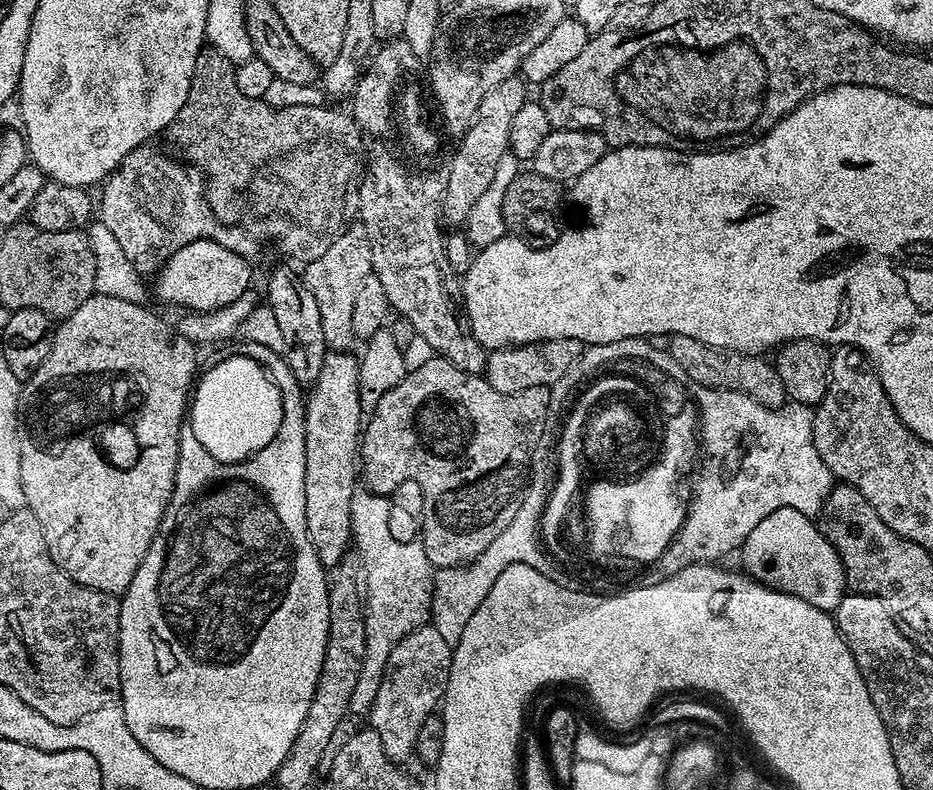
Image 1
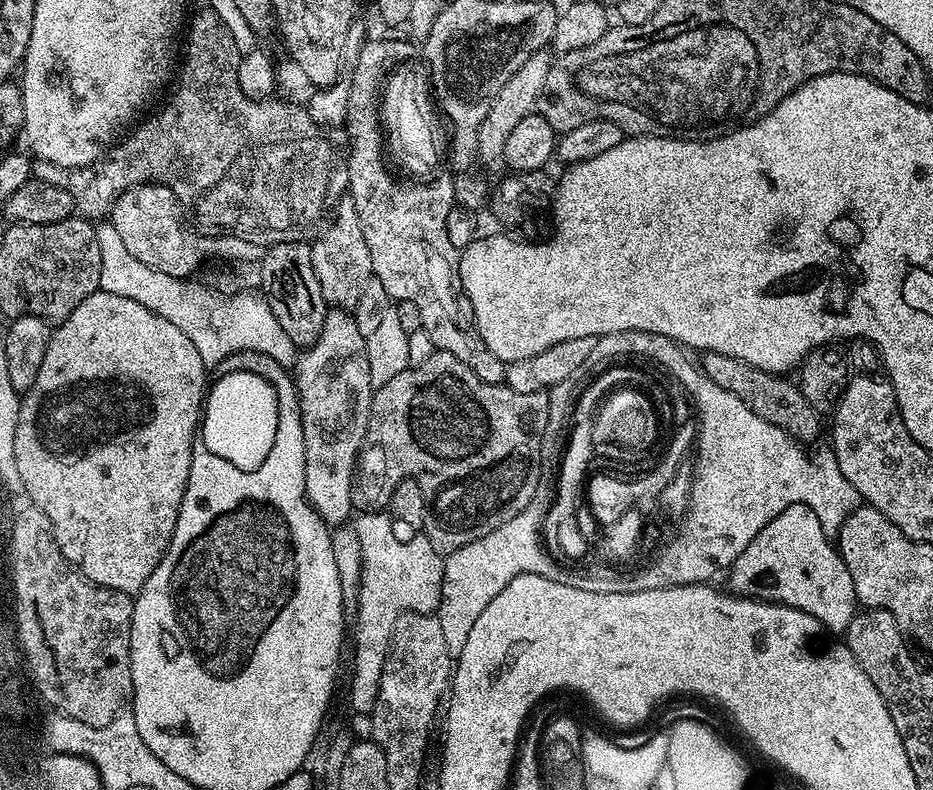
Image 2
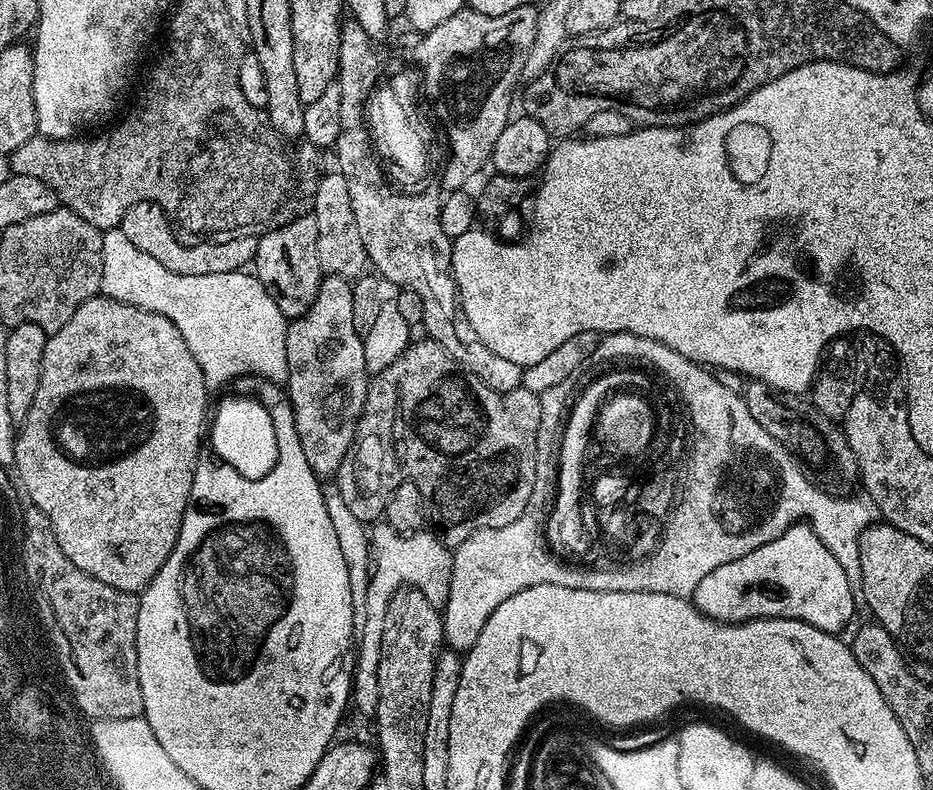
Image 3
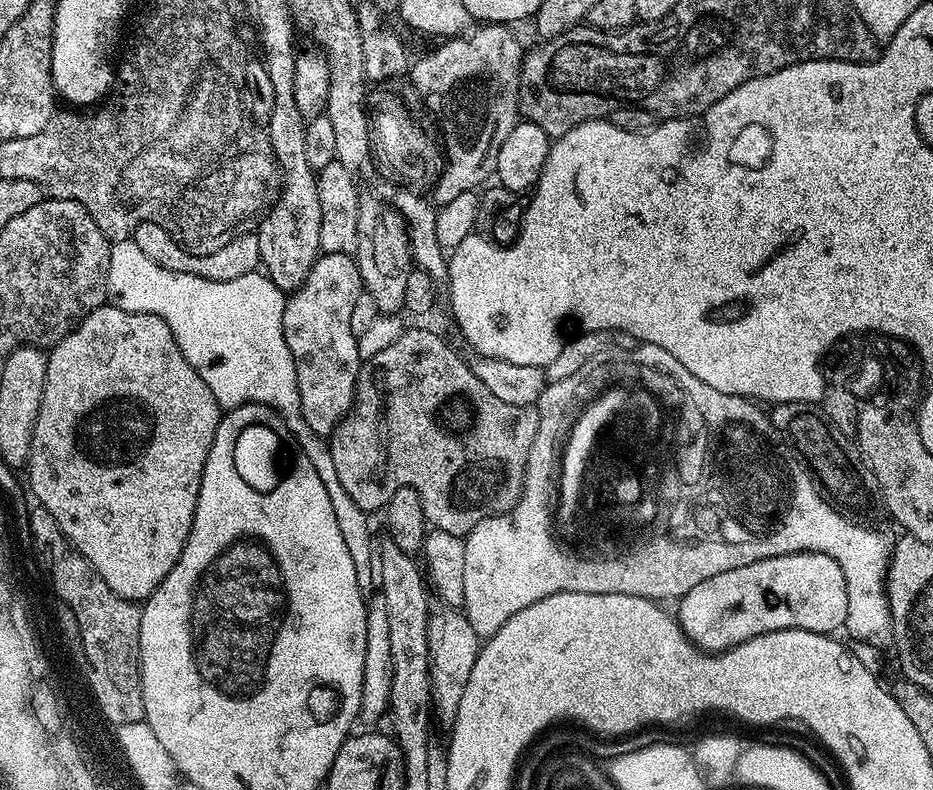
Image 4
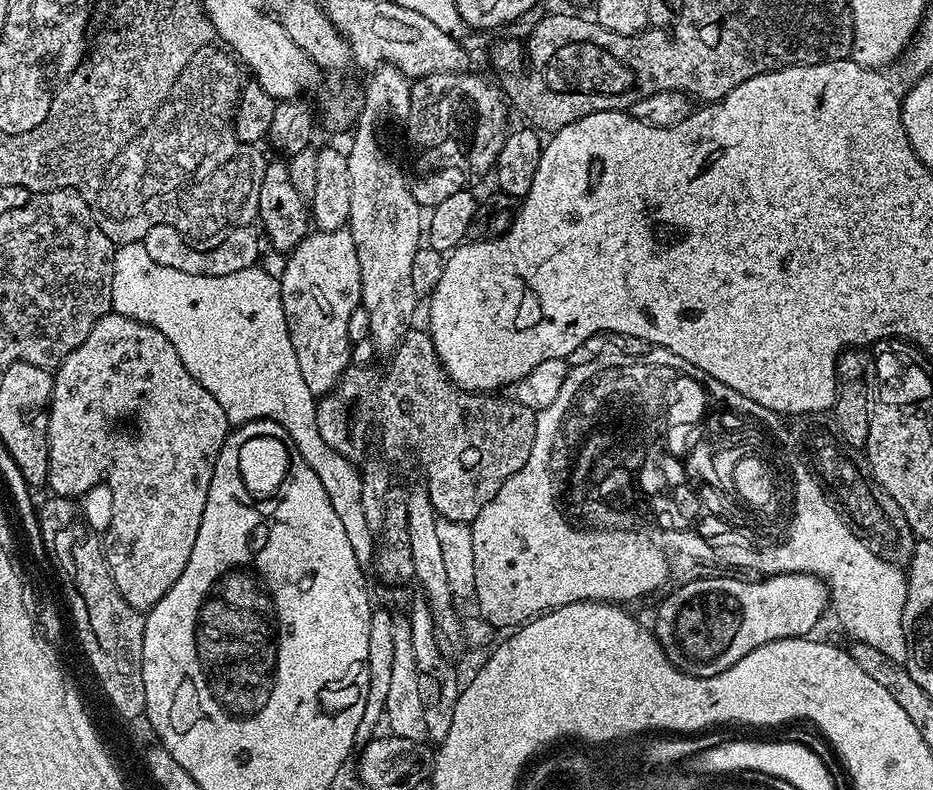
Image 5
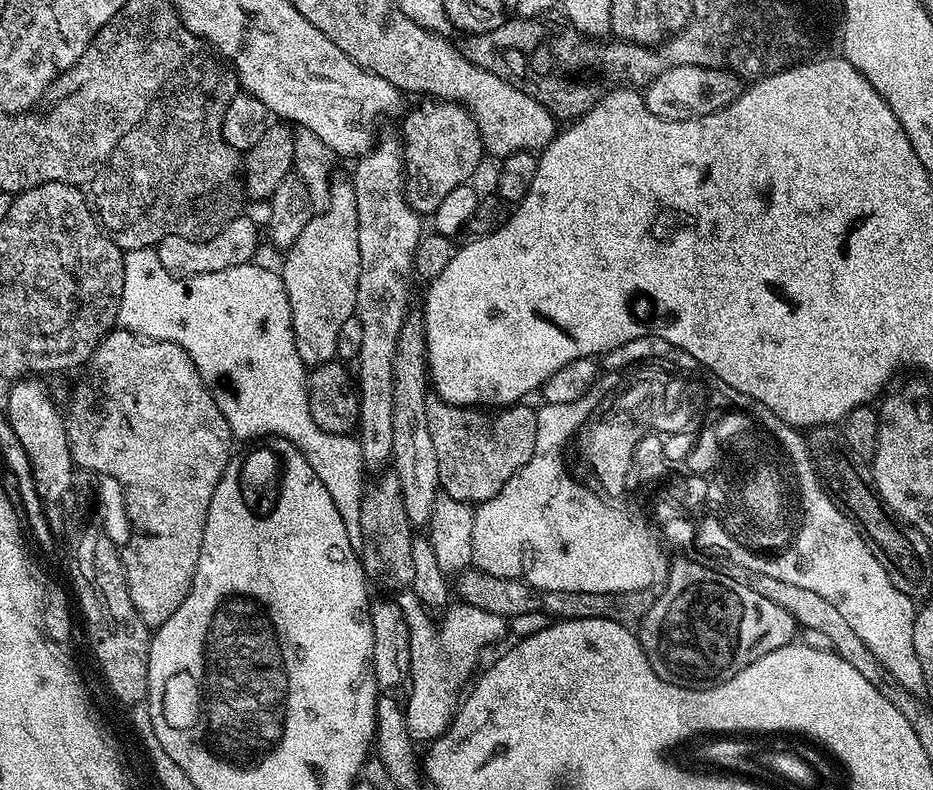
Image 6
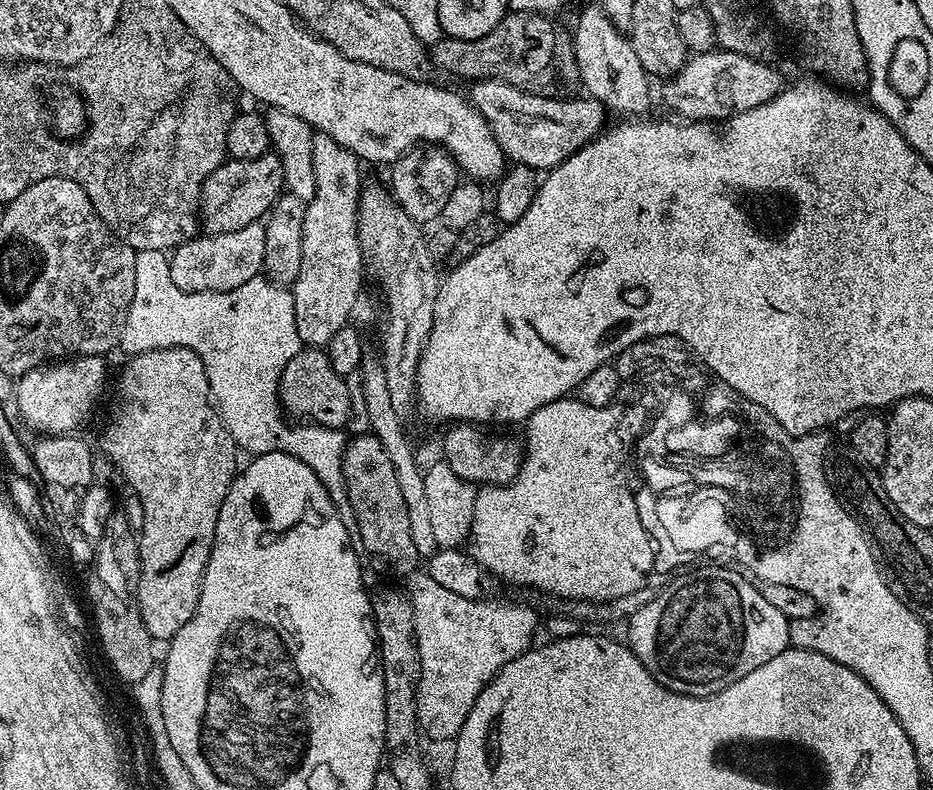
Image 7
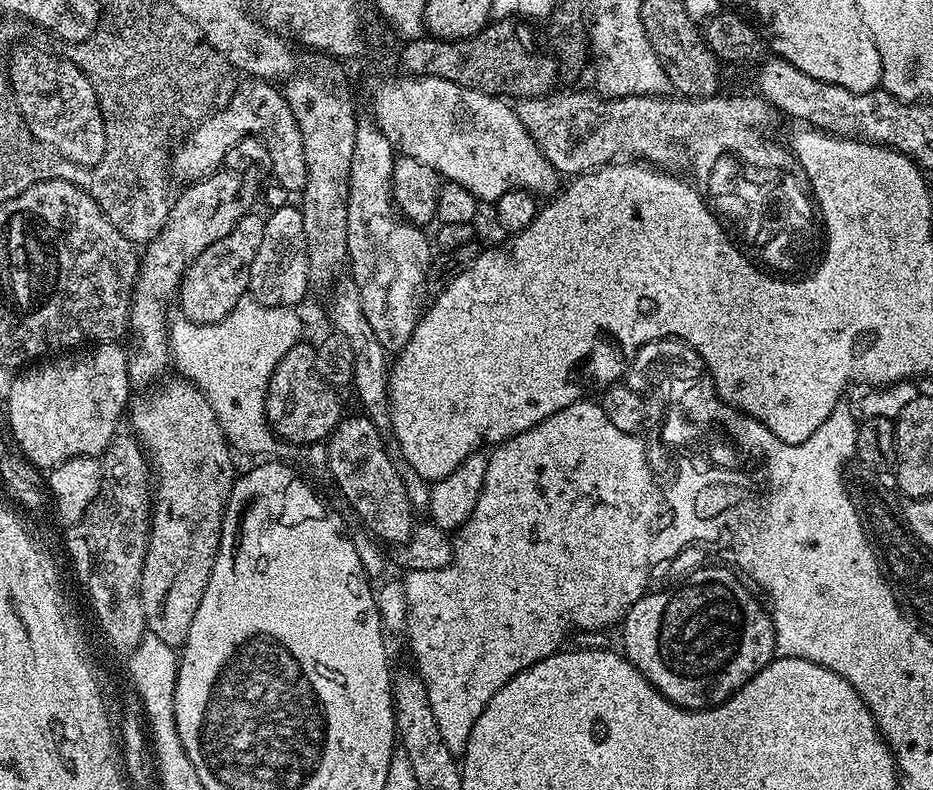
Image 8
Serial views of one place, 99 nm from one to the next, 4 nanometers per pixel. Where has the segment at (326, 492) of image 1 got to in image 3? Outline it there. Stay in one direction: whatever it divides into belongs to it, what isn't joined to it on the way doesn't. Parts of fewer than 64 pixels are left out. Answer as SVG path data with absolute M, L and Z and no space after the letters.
M325 275L320 281L320 289L310 310L306 310L306 314L295 317L289 323L286 334L286 362L288 403L292 406L294 426L298 430L298 442L302 442L302 454L306 454L306 462L310 462L317 476L335 477L349 459L358 439L358 425L366 411L370 391L370 383L368 384L370 373L366 371L362 333L354 326L352 284L343 276Z

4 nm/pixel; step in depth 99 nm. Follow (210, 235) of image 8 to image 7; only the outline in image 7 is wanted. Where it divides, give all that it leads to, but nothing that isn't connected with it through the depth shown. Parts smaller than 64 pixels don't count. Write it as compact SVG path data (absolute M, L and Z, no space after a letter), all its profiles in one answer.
M268 151L249 160L225 159L206 178L200 188L199 219L205 233L215 234L240 230L242 226L263 221L273 204L280 199L284 188L284 164L275 151Z

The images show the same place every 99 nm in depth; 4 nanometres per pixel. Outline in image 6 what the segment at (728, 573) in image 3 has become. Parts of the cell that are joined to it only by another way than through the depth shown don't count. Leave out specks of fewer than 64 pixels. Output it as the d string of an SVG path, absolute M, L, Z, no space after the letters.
M677 562L675 566L671 588L665 592L660 604L652 609L648 620L643 619L638 627L640 646L658 678L685 686L721 684L723 680L734 678L738 670L746 670L750 662L758 662L758 658L797 639L798 625L795 618L782 606L756 594L750 586L742 586L726 578L720 570L693 567L693 564L685 562Z

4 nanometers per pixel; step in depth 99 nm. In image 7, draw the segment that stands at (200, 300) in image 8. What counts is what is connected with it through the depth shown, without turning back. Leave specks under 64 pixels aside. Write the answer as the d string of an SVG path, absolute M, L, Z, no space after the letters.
M263 223L242 226L240 230L200 234L171 249L167 257L170 278L183 292L225 292L242 282L250 282L261 275L266 254L266 234Z

